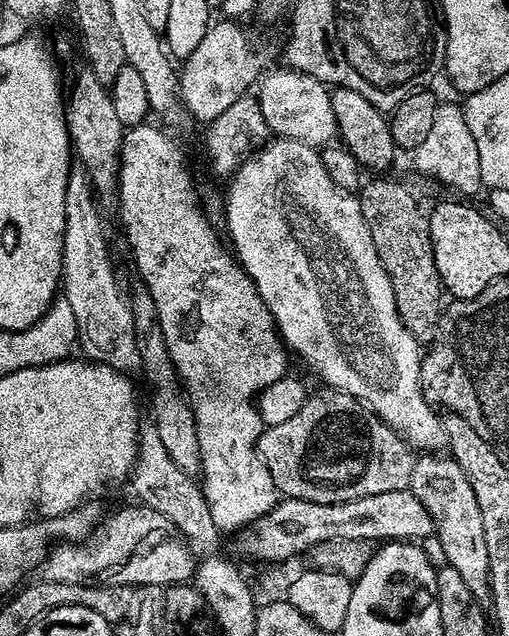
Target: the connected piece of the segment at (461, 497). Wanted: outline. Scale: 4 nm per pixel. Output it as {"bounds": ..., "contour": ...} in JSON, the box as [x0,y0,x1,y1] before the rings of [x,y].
{"bounds":[408,451,491,602],"contour":[[[436,451],[425,452],[417,456],[408,488],[412,490],[418,503],[422,503],[426,511],[430,511],[432,528],[439,542],[442,543],[448,560],[447,565],[454,567],[454,571],[462,575],[462,580],[465,581],[466,587],[470,587],[476,601],[491,602],[491,584],[488,581],[490,579],[490,555],[486,552],[486,531],[482,528],[482,511],[478,507],[478,498],[474,496],[474,487],[470,487],[470,479],[466,479],[460,464],[450,455],[441,455]]]}

